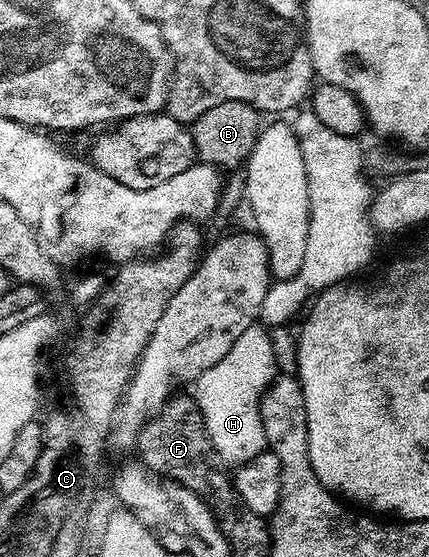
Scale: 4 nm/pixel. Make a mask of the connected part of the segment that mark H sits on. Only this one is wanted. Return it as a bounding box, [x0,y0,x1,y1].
[195,322,277,466]

